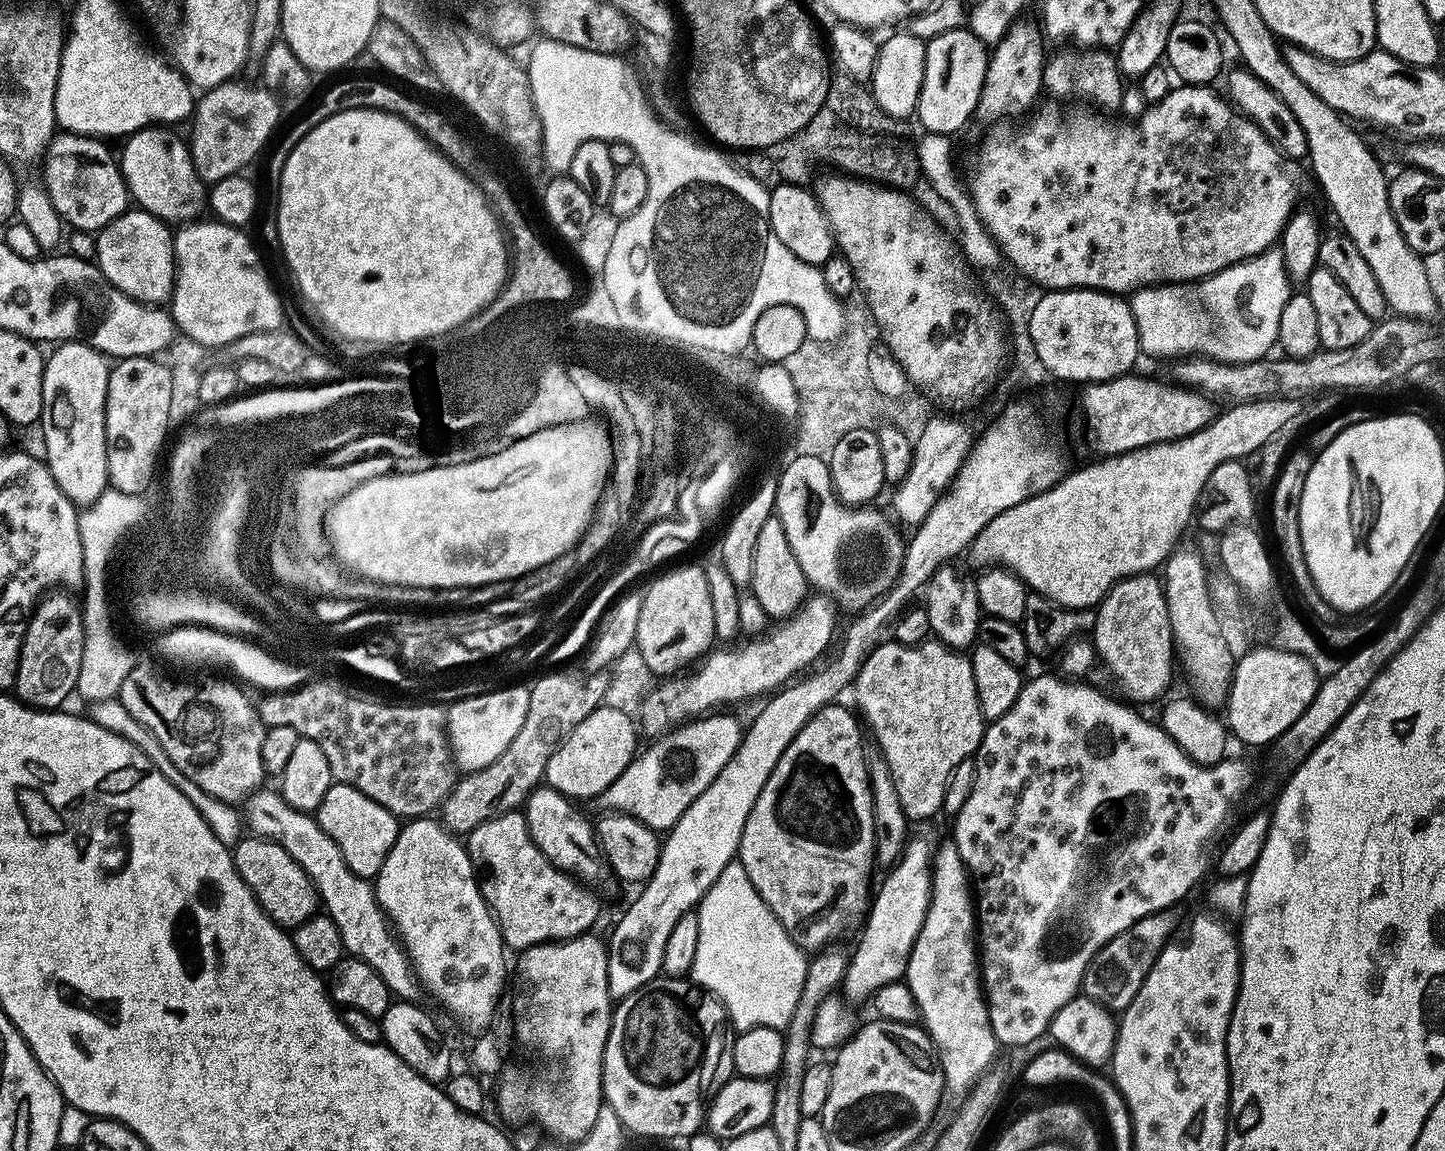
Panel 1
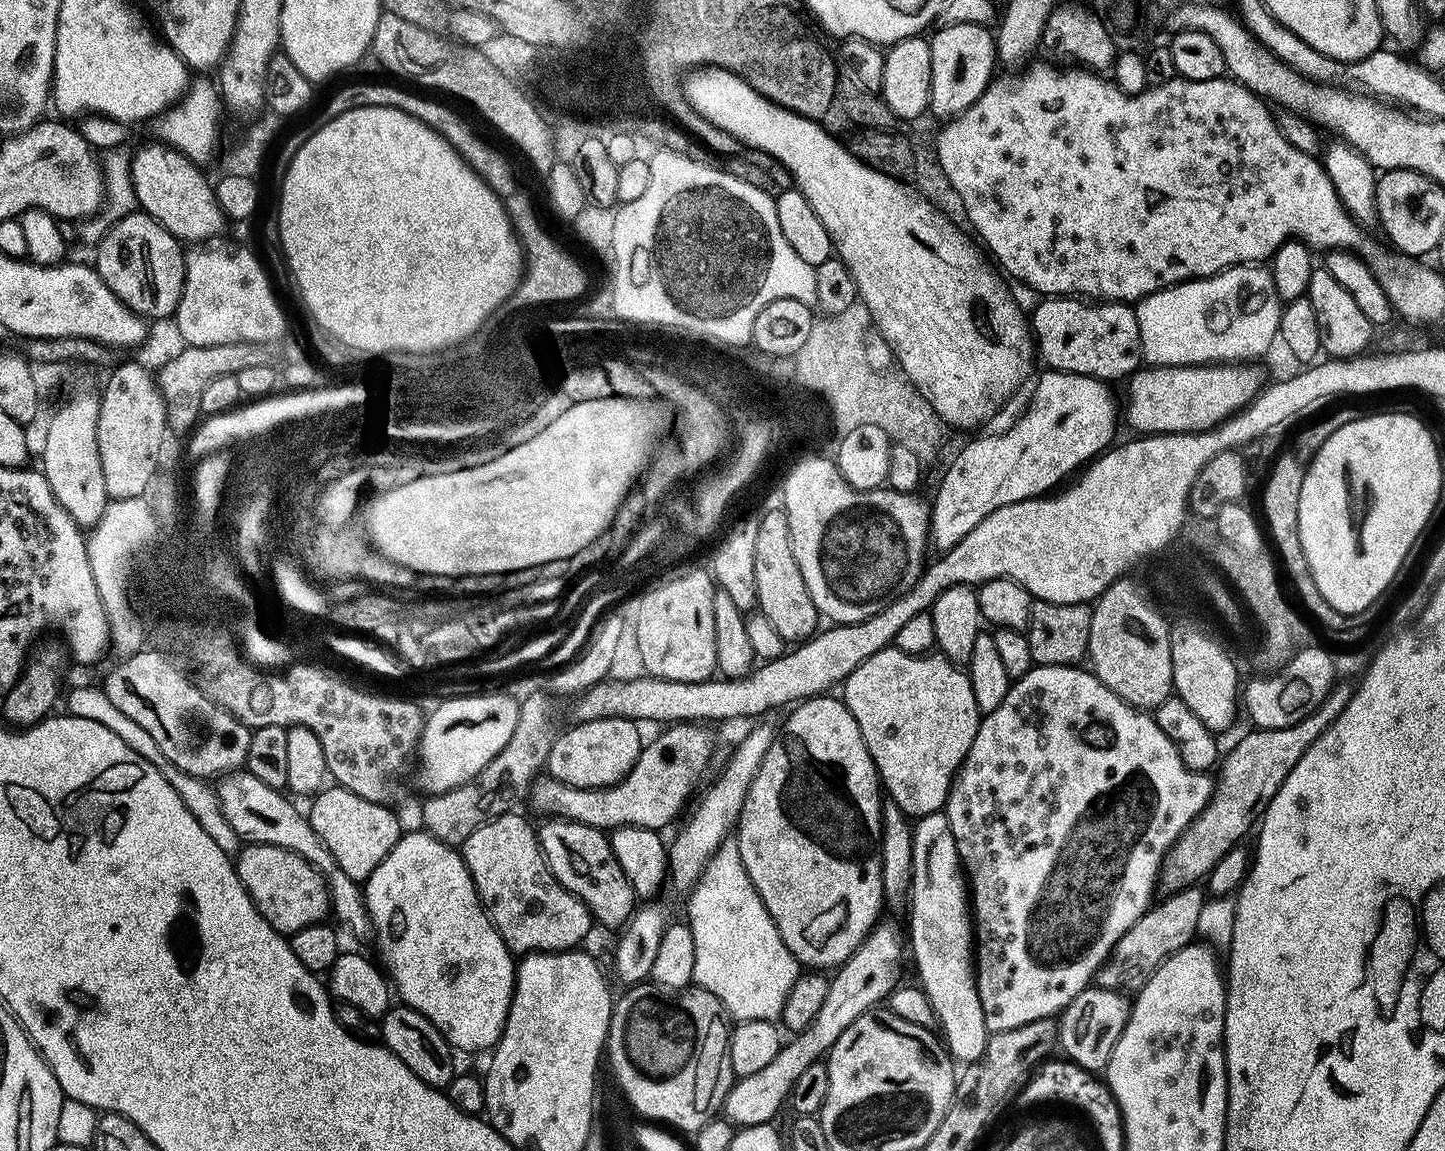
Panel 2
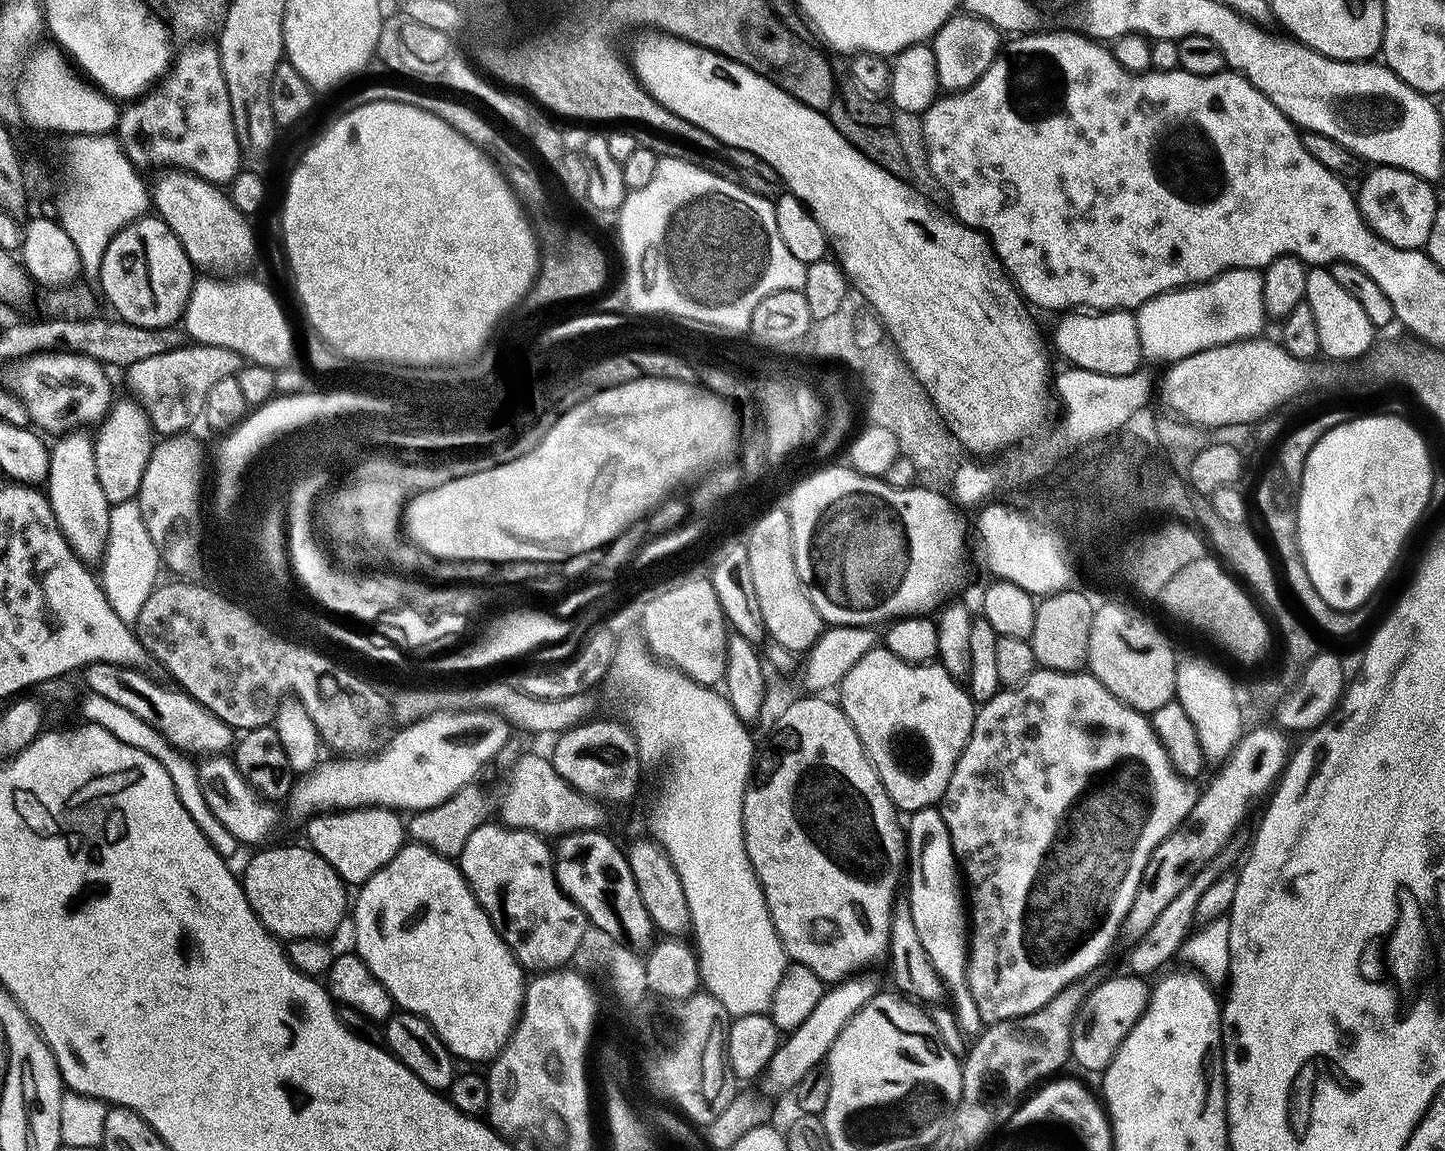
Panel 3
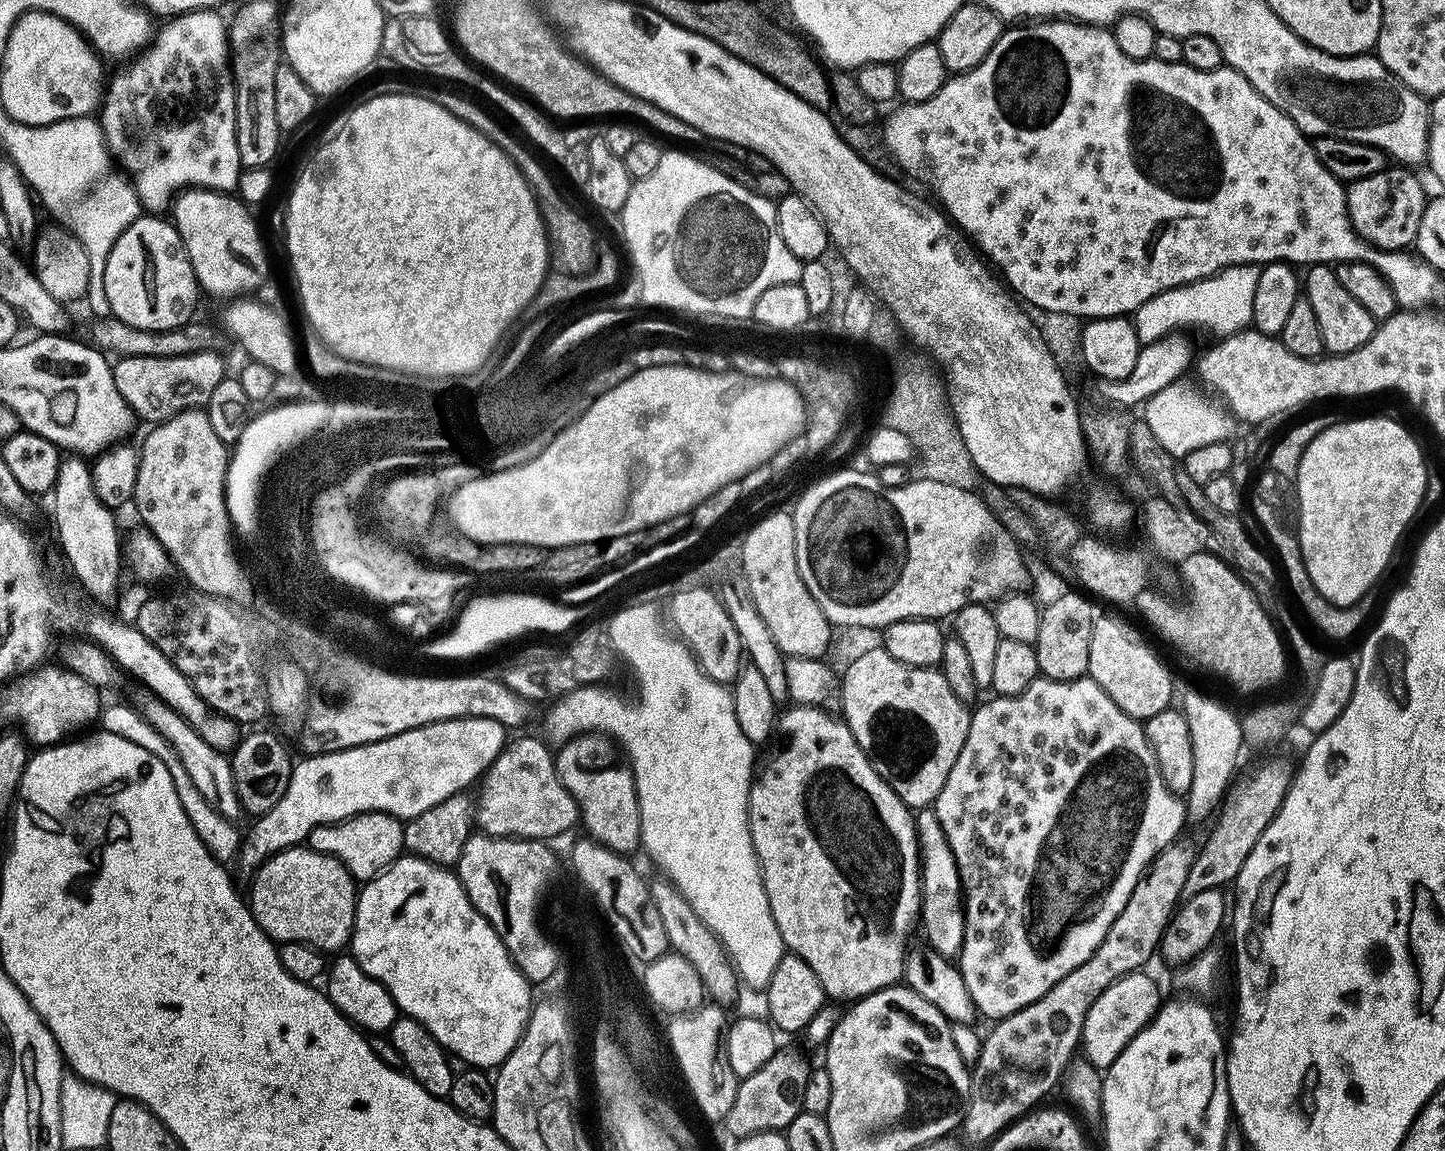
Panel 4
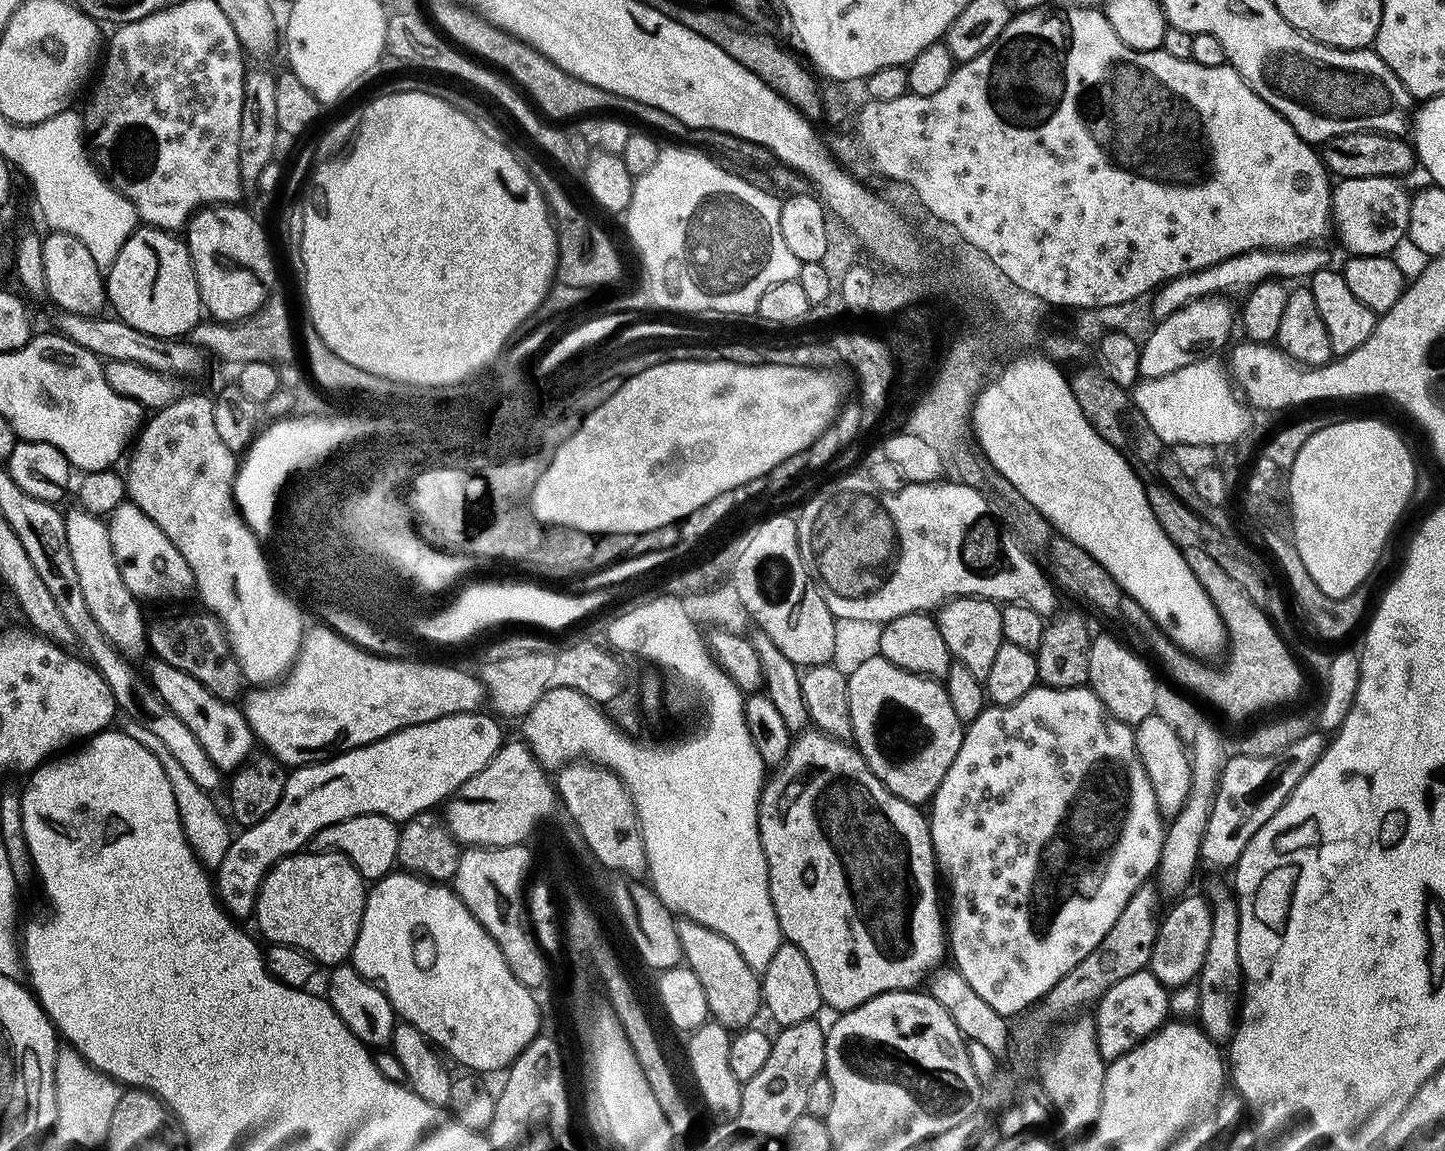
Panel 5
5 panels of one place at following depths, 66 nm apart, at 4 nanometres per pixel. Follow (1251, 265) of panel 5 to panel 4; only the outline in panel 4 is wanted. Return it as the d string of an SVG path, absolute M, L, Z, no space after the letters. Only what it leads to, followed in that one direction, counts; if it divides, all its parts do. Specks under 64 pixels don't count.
M1239 264L1233 268L1223 268L1220 272L1216 273L1215 276L1207 276L1205 280L1195 280L1193 284L1183 284L1177 288L1171 288L1166 290L1162 294L1158 294L1154 298L1150 298L1150 302L1142 302L1142 306L1134 313L1134 323L1136 325L1136 333L1140 339L1141 345L1152 344L1156 340L1162 340L1165 336L1171 336L1179 333L1181 330L1188 330L1184 328L1201 328L1204 332L1213 332L1213 337L1223 338L1225 336L1233 336L1236 332L1243 332L1252 323L1252 311L1254 310L1254 289L1258 286L1258 274L1260 268L1254 264Z

